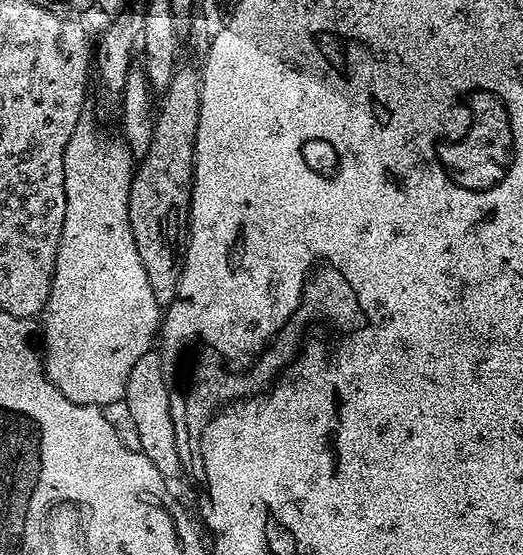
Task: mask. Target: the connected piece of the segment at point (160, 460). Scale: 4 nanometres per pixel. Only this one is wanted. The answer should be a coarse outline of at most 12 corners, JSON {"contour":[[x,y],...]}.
{"contour":[[151,348],[131,368],[141,453],[167,480],[183,470],[165,366]]}

